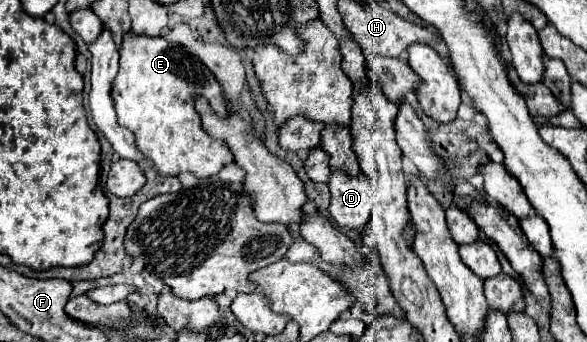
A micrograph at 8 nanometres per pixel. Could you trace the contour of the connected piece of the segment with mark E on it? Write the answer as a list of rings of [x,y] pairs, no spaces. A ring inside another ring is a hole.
[[[129,33],[127,39],[123,39],[119,53],[121,67],[111,91],[117,119],[121,127],[127,127],[135,135],[137,149],[153,163],[155,171],[161,175],[189,171],[197,179],[209,179],[217,175],[221,167],[233,163],[233,154],[227,145],[205,133],[201,117],[195,111],[195,99],[203,97],[217,115],[227,115],[227,101],[221,85],[197,55],[163,37],[135,33]]]

